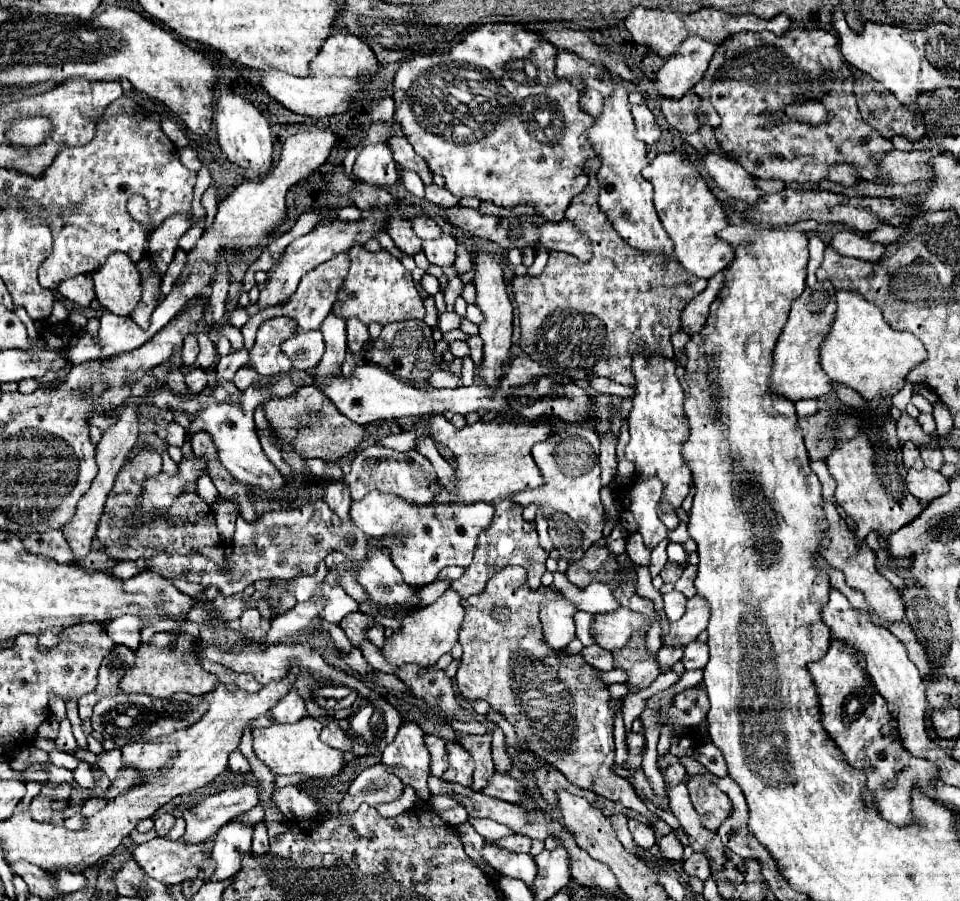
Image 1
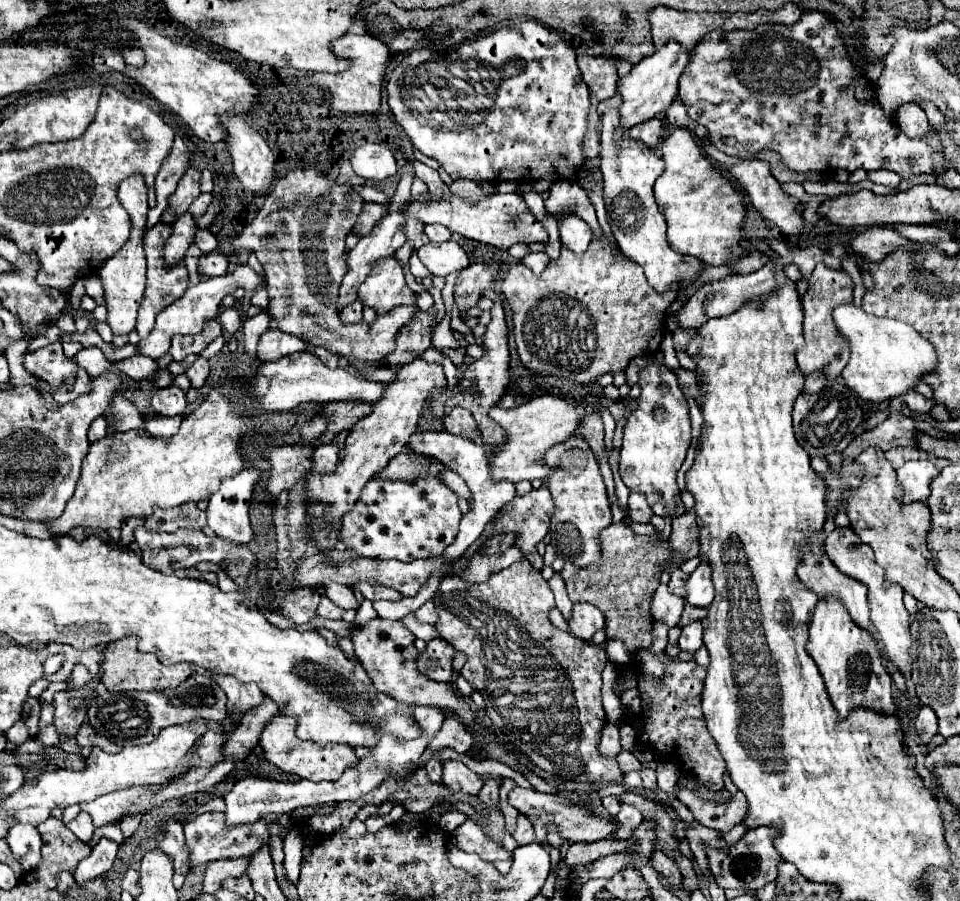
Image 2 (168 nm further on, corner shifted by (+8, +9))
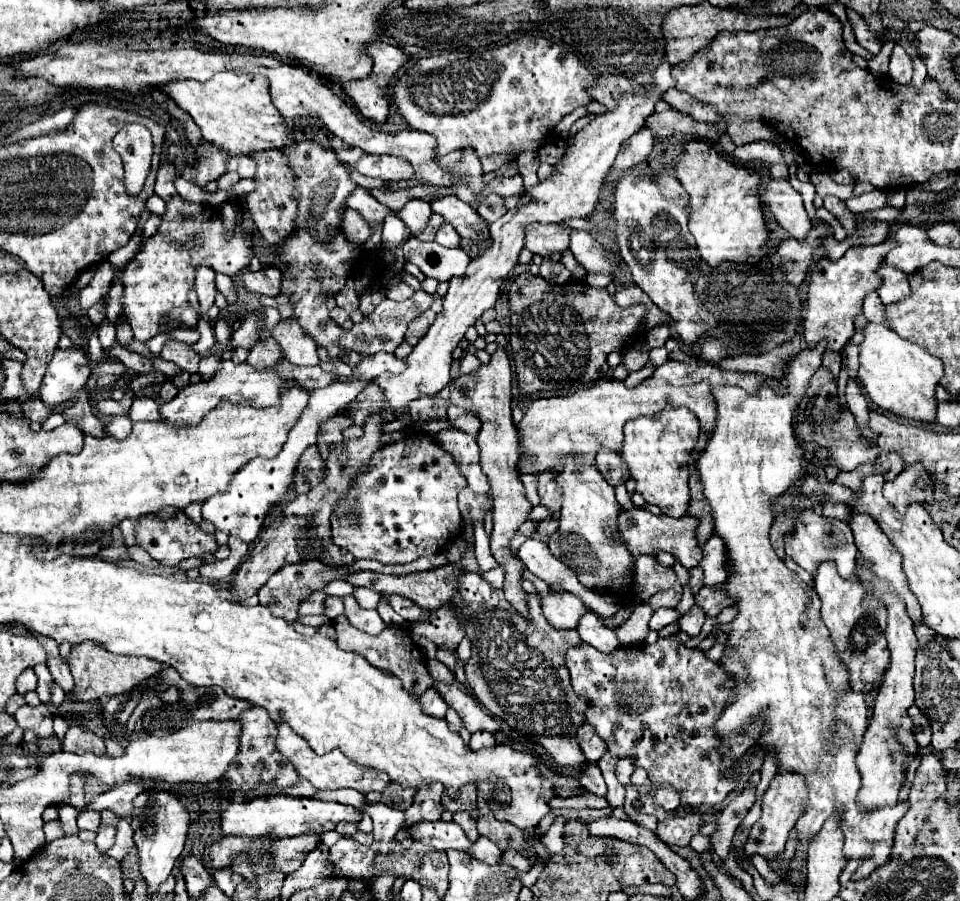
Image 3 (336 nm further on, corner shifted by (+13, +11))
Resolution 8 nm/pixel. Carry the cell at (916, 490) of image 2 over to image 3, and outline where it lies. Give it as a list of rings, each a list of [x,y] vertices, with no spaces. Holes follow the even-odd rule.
[[[914,465],[914,469],[904,469],[894,481],[888,481],[884,485],[884,497],[898,505],[910,505],[910,503],[928,503],[932,501],[932,489],[918,489],[916,487],[916,479],[924,477],[928,481],[928,475],[924,473],[924,469],[920,469],[918,465]]]

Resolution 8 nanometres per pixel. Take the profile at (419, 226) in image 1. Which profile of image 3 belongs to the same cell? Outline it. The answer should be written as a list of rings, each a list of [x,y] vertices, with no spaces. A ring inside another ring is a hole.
[[[446,223],[444,227],[440,227],[440,233],[436,233],[436,241],[440,243],[440,245],[444,245],[444,247],[448,247],[448,249],[454,249],[454,247],[458,247],[460,245],[460,235],[456,233],[456,229],[450,225],[450,223]]]

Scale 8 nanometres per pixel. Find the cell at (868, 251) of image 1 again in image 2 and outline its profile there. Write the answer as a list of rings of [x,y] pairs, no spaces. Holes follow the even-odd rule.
[[[871,227],[859,235],[855,235],[849,245],[853,247],[853,251],[859,255],[859,257],[865,257],[869,261],[879,261],[883,259],[889,251],[895,251],[897,247],[913,247],[911,241],[899,237],[893,229],[889,227]]]

